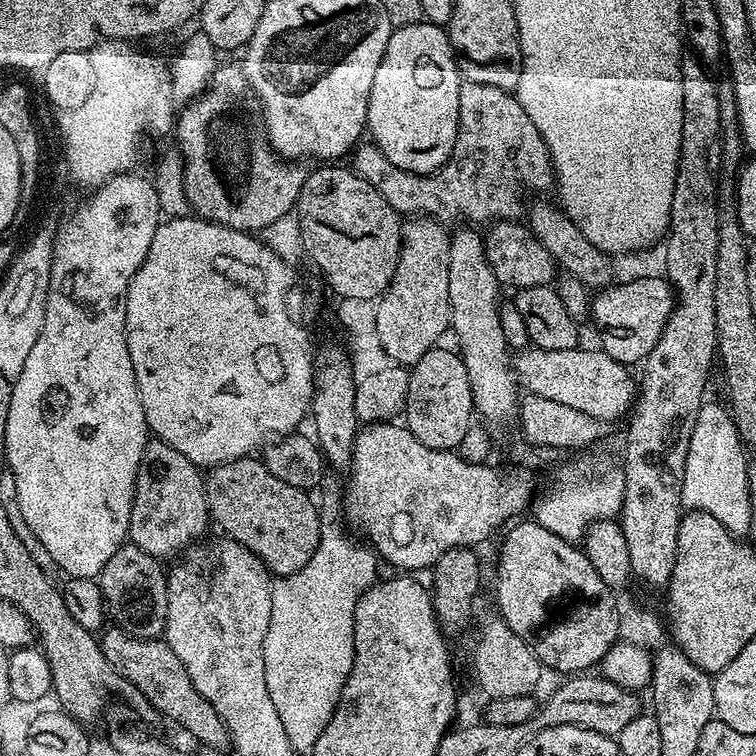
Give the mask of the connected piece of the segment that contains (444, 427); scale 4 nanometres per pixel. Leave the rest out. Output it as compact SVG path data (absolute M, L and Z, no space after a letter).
M437 346L426 350L416 364L411 365L409 376L409 392L402 413L403 423L412 431L414 438L422 442L422 446L433 448L439 452L450 452L459 449L462 438L466 438L469 428L473 427L474 409L472 404L469 375L459 351L452 352L445 346Z

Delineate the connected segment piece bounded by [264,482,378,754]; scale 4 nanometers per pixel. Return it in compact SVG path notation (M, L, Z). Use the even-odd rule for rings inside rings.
M321 483L311 493L314 506L322 510L318 550L314 550L306 566L302 566L294 574L279 577L273 583L270 626L264 639L266 690L270 690L270 699L274 702L278 718L290 738L290 746L294 746L298 754L312 753L314 742L322 738L322 730L326 730L338 706L354 662L354 610L358 606L358 598L362 598L365 590L378 579L378 557L375 551L363 543L356 544L351 531L344 532L346 524L342 519L342 492L328 483Z

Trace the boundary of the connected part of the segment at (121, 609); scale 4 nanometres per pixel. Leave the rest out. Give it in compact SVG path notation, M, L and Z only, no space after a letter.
M126 542L114 550L110 562L102 566L98 577L100 589L104 594L106 612L117 625L130 636L139 640L155 640L164 635L164 619L168 605L168 576L165 565L155 560L146 550L134 543Z

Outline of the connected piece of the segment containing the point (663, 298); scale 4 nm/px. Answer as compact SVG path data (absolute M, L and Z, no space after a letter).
M663 275L644 276L641 280L615 283L611 288L597 291L592 298L591 323L600 327L602 351L614 362L625 366L639 365L648 359L662 330L672 317L676 306L674 289Z

